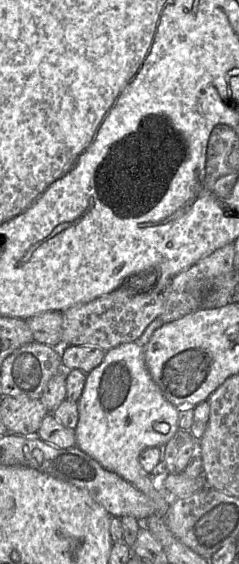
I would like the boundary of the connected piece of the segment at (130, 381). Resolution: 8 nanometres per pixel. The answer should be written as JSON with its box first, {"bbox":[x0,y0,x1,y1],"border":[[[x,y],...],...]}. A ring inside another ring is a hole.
{"bbox":[75,342,179,517],"border":[[[135,342],[121,344],[117,347],[114,347],[108,351],[106,351],[103,361],[99,366],[94,368],[91,372],[87,373],[85,386],[83,392],[77,401],[78,404],[78,413],[79,413],[79,421],[75,428],[75,436],[76,436],[76,445],[90,457],[98,461],[105,469],[114,472],[121,476],[123,479],[131,483],[138,490],[144,493],[147,497],[149,497],[157,507],[157,514],[161,517],[164,517],[167,513],[167,510],[170,507],[170,497],[163,491],[163,482],[155,482],[152,475],[147,473],[141,466],[139,462],[139,456],[142,451],[151,447],[164,447],[178,432],[179,430],[179,409],[171,404],[161,393],[158,386],[153,381],[145,363],[144,359],[144,347],[141,347]]]}

